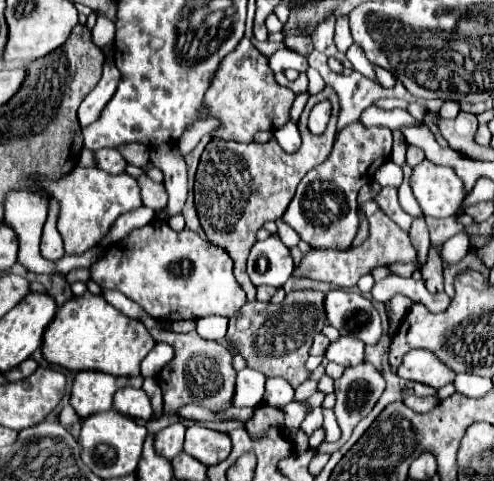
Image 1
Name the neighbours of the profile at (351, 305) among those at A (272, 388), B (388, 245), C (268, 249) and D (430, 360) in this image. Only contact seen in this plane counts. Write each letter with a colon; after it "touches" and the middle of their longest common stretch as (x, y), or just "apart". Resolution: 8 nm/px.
A: apart
B: touches (344, 288)
C: apart
D: apart

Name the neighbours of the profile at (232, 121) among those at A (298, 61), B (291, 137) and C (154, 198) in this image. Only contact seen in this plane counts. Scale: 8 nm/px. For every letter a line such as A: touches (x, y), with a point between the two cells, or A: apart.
A: touches (269, 66)
B: touches (281, 126)
C: apart

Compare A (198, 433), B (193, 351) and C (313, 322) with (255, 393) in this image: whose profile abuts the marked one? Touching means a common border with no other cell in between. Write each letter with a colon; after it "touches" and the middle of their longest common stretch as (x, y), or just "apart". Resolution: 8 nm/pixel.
A: apart
B: touches (234, 389)
C: touches (258, 370)

